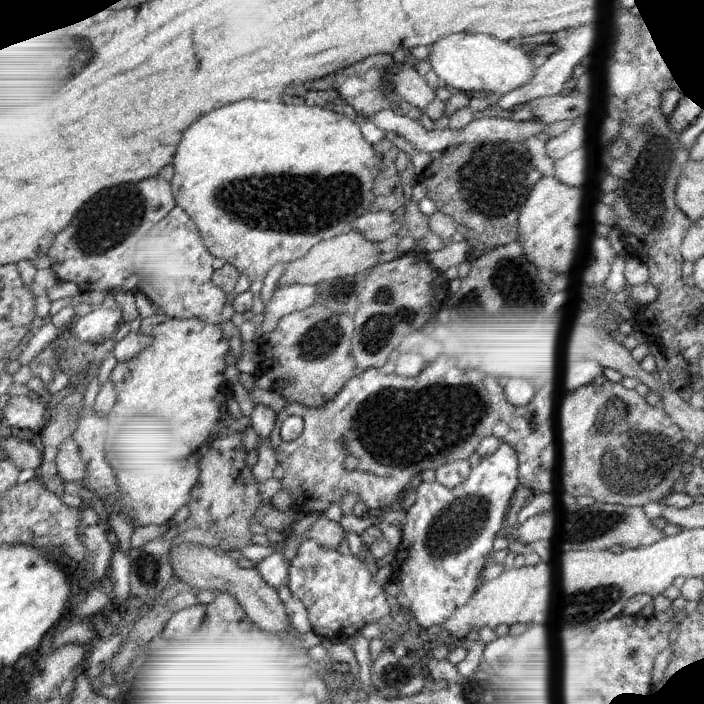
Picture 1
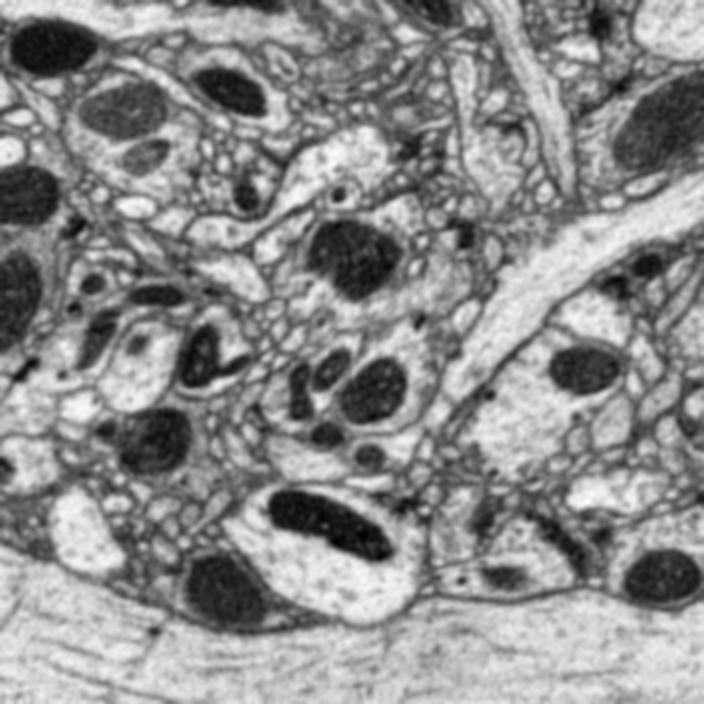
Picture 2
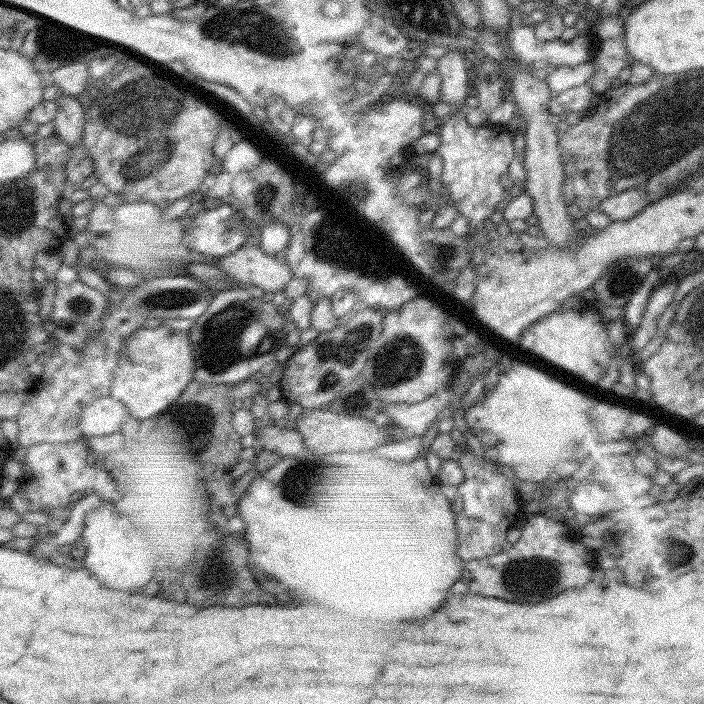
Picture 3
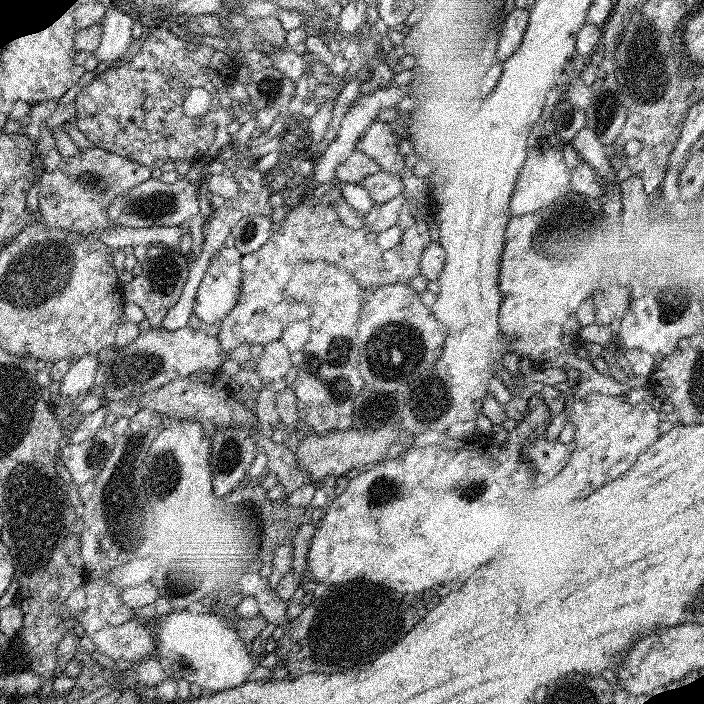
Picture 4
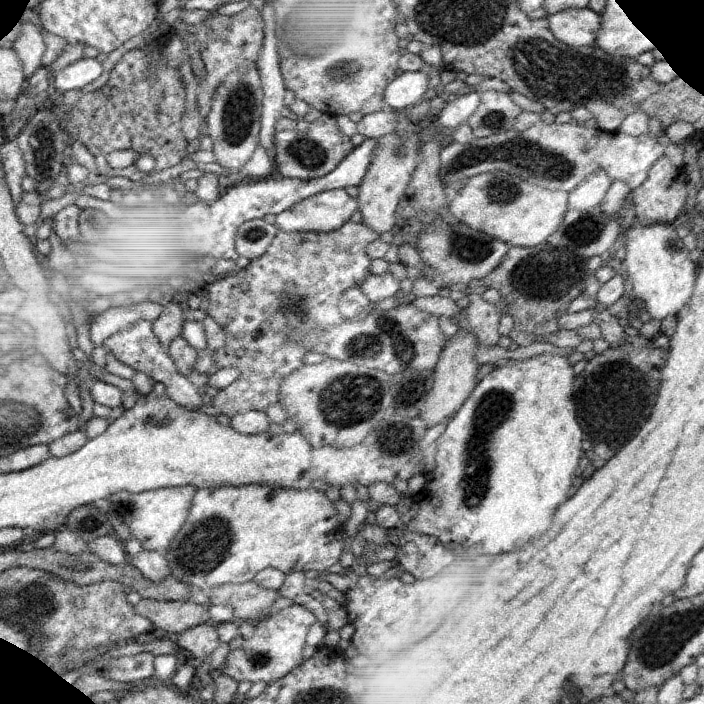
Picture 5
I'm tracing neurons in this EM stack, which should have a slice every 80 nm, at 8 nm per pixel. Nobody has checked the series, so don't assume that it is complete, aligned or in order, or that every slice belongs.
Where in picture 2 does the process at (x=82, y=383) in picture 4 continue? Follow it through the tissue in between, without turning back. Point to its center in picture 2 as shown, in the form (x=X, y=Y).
(x=133, y=207)

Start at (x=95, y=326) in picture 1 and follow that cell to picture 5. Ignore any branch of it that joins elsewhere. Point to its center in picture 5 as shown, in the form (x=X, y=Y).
(x=273, y=652)

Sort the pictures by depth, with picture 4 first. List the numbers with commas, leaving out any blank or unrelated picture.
4, 5, 2, 3, 1

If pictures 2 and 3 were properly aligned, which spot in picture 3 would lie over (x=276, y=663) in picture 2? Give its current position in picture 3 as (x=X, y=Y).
(x=248, y=641)

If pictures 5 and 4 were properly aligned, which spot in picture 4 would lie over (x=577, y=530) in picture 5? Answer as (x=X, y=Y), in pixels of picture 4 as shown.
(x=488, y=602)

